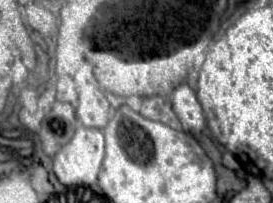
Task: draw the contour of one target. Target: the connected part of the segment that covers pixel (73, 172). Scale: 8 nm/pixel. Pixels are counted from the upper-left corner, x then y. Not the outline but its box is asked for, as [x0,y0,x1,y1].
[54,127,104,185]

